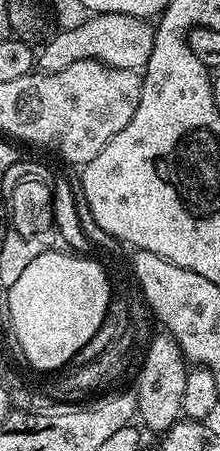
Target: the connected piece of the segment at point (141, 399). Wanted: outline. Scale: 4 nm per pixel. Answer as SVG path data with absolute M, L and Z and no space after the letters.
M160 332L153 339L148 339L143 350L143 357L139 362L137 374L137 412L136 417L141 418L140 425L146 431L157 430L164 432L171 428L182 417L183 384L187 384L187 359L179 344L168 332Z

